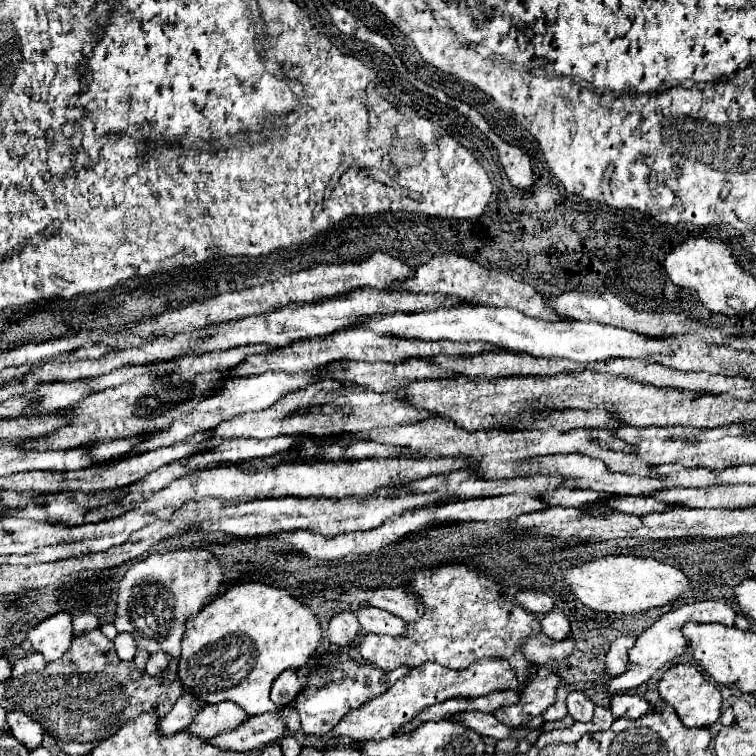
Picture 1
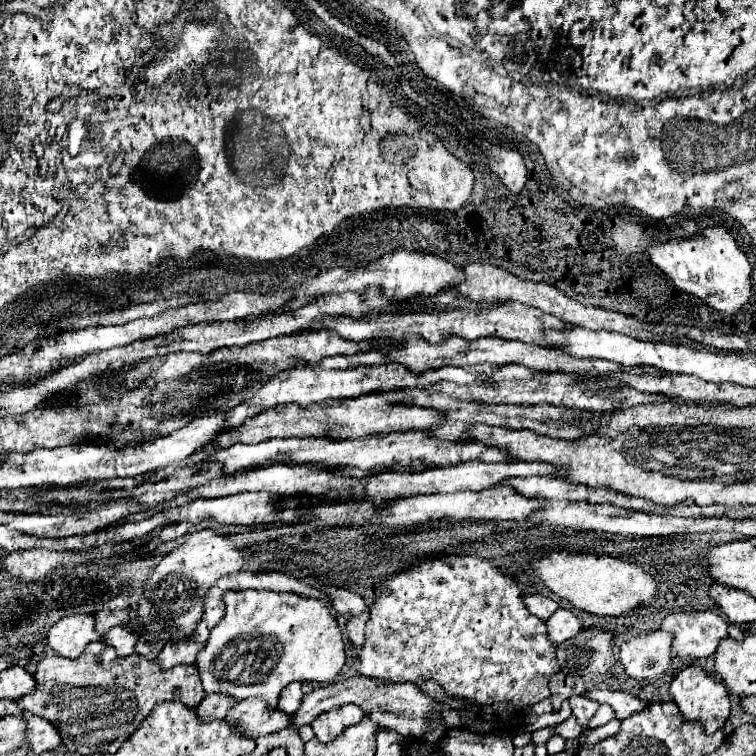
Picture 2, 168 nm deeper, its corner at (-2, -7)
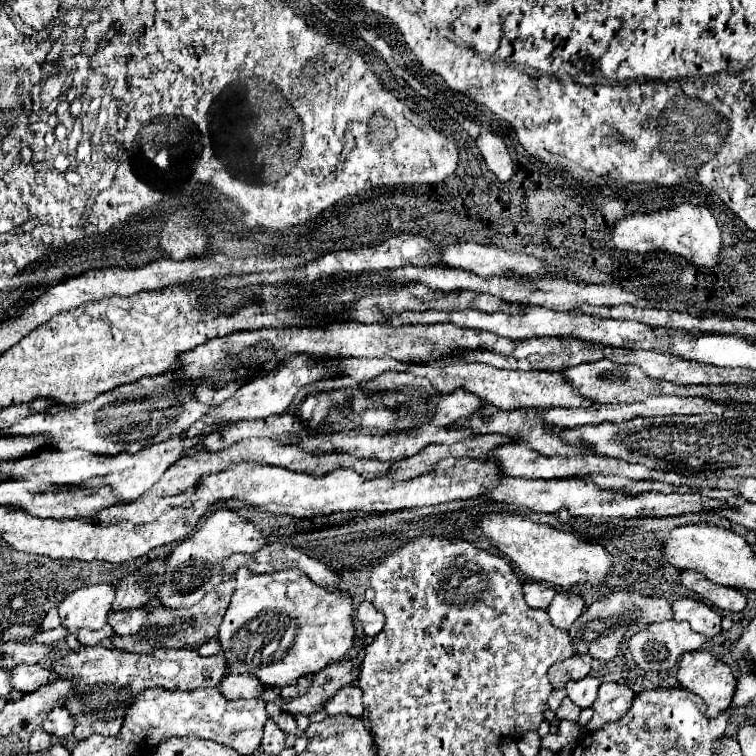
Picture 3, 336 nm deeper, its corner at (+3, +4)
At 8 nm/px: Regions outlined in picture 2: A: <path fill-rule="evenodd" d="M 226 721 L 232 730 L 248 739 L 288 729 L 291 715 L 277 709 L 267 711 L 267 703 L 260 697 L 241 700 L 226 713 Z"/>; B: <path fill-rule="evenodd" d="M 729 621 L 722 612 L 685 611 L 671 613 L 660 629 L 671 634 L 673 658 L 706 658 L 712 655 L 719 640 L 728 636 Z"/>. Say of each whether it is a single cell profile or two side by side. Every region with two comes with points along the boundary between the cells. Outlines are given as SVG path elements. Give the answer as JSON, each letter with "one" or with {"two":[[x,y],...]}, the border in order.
{"A":"one","B":"one"}

